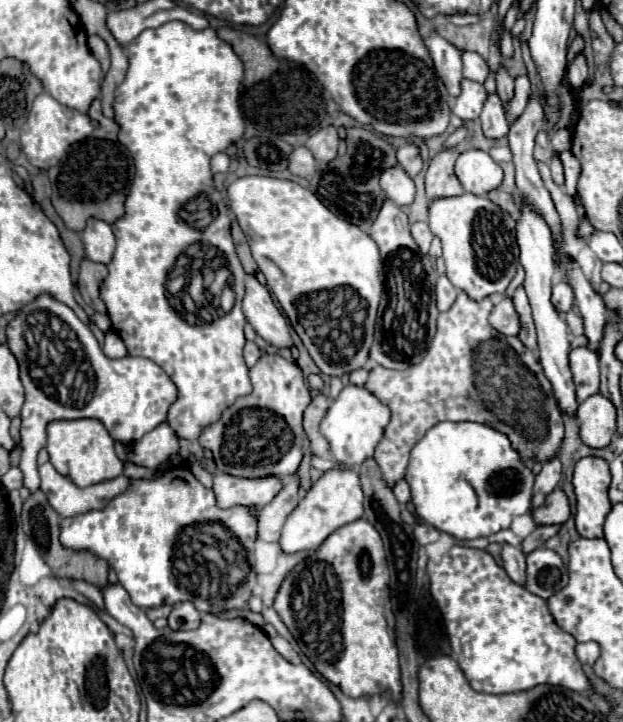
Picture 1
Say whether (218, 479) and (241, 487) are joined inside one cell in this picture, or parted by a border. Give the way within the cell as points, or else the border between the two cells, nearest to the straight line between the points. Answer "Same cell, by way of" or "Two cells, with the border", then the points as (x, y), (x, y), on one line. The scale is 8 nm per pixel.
Same cell, by way of (231, 492)

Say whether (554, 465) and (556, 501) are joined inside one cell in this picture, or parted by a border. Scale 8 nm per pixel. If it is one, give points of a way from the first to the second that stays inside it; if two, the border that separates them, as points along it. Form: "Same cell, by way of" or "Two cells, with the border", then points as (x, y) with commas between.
Two cells, with the border (531, 512), (539, 508), (540, 505), (543, 505), (543, 502), (547, 499), (547, 496), (551, 494), (551, 492), (553, 492), (555, 488), (558, 487)

